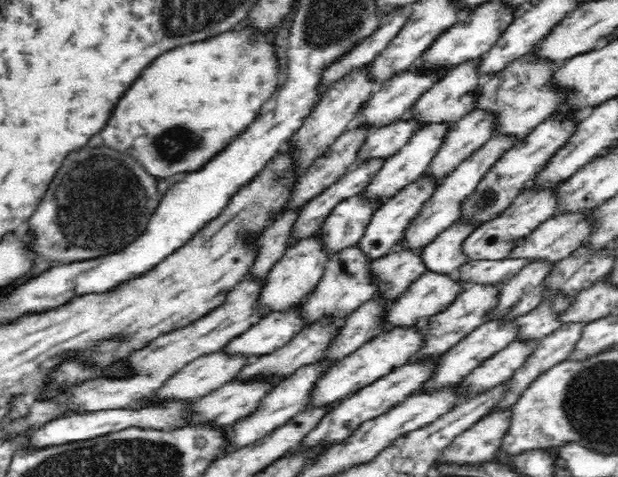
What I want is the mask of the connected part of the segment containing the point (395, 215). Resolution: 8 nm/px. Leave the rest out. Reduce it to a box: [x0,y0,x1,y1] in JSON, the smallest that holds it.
[357,175,437,261]

